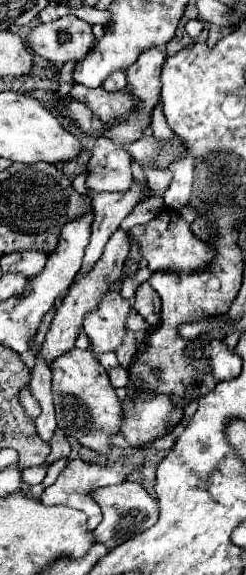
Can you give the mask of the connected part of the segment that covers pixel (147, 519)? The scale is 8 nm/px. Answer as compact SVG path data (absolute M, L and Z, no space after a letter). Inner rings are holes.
M119 483L119 485L109 485L109 487L99 487L95 491L91 491L91 497L99 503L101 511L103 511L103 523L101 529L95 529L93 535L107 545L107 549L113 549L117 545L121 545L123 541L143 533L145 529L149 529L151 525L155 525L157 517L159 517L159 505L153 497L149 497L149 493L139 485L139 483Z

